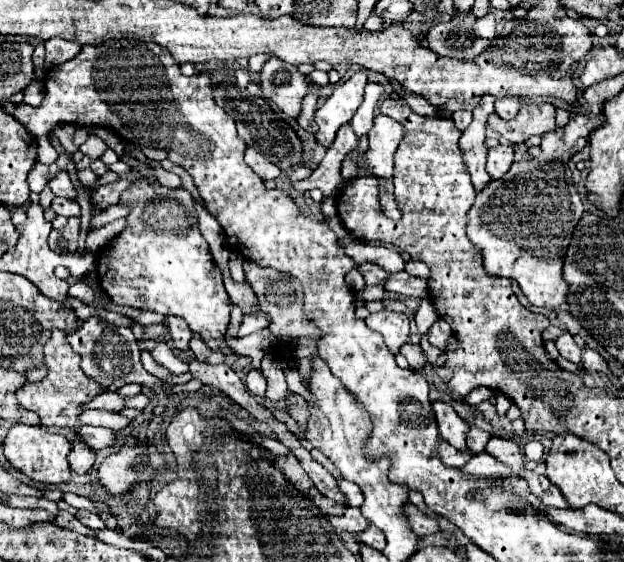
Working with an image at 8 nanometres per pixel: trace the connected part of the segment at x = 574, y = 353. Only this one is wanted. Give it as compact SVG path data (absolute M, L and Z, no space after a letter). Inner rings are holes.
M564 332L562 336L558 336L556 348L558 348L560 356L564 356L566 360L570 360L574 364L580 364L580 346L572 340L570 332Z

